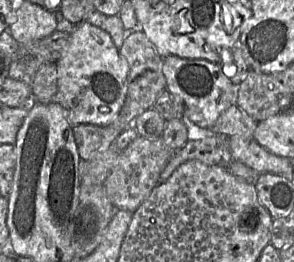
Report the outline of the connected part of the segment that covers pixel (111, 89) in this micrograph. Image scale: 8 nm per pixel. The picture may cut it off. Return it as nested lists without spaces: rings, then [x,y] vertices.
[[[88,22],[75,25],[56,65],[56,101],[64,108],[72,126],[107,126],[116,119],[127,95],[128,63],[108,32]]]

